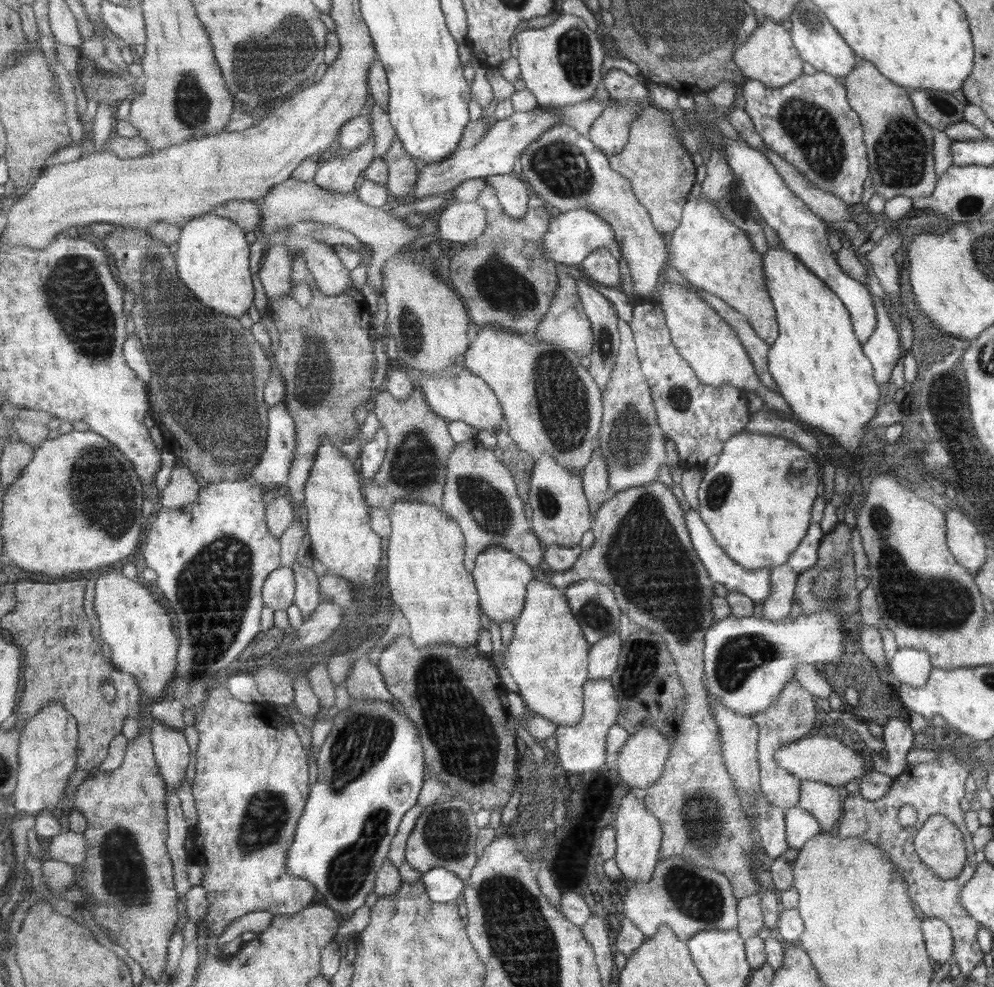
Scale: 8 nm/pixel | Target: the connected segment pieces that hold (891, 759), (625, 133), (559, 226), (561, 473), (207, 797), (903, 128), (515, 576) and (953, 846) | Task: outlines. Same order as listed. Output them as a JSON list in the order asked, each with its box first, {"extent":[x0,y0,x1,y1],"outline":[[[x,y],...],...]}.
[{"extent":[883,718,914,779],"outline":[[[892,718],[889,729],[883,732],[883,740],[887,750],[886,759],[890,764],[890,770],[884,770],[884,772],[894,779],[900,776],[909,765],[907,756],[914,741],[913,729],[906,720]]]},{"extent":[590,99,645,158],"outline":[[[610,99],[612,105],[606,107],[602,117],[596,120],[591,130],[590,138],[610,158],[622,154],[631,141],[631,130],[636,119],[645,110],[640,102],[630,99]]]},{"extent":[544,208,623,268],"outline":[[[586,208],[561,212],[552,218],[550,232],[546,234],[544,245],[546,245],[544,256],[548,260],[554,260],[558,264],[576,264],[579,268],[595,250],[600,248],[610,248],[618,260],[623,257],[614,227],[598,213]]]},{"extent":[530,453,595,547],"outline":[[[544,453],[534,467],[530,497],[534,510],[532,524],[544,544],[567,547],[580,545],[584,540],[584,534],[593,530],[595,520],[591,514],[591,502],[585,490],[585,478],[582,474],[565,467],[550,453]]]},{"extent":[192,681,319,937],"outline":[[[222,681],[211,689],[209,697],[202,706],[196,716],[195,728],[199,732],[200,743],[198,746],[198,762],[196,778],[193,783],[193,794],[196,799],[196,807],[199,814],[199,824],[193,828],[195,851],[192,853],[193,861],[196,862],[206,874],[205,884],[203,885],[208,890],[208,915],[206,922],[209,926],[209,934],[220,937],[226,932],[228,926],[236,919],[247,916],[248,914],[267,911],[276,915],[296,915],[304,910],[307,910],[311,905],[314,905],[314,898],[319,893],[314,882],[291,874],[288,860],[290,848],[296,842],[296,832],[298,832],[298,824],[307,810],[307,804],[311,797],[312,778],[310,778],[310,754],[300,738],[300,734],[296,732],[294,725],[286,724],[282,720],[282,716],[274,716],[266,703],[248,703],[238,700],[229,687]]]},{"extent":[846,59,938,201],"outline":[[[866,59],[858,61],[846,75],[846,98],[858,113],[869,161],[869,184],[886,201],[895,196],[927,197],[934,192],[938,177],[933,158],[932,127],[914,110],[905,87],[890,82]]]},{"extent":[473,545,534,626],"outline":[[[496,545],[480,554],[473,572],[481,594],[483,611],[500,626],[506,621],[518,624],[528,600],[528,589],[534,579],[534,567],[515,551]]]},{"extent":[913,814,967,880],"outline":[[[944,814],[926,819],[913,846],[920,861],[943,880],[957,878],[967,863],[963,834]]]}]

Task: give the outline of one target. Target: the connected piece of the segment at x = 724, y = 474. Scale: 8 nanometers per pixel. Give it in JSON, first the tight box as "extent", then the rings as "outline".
{"extent":[700,431,818,570],"outline":[[[748,431],[736,434],[724,445],[716,465],[712,469],[703,470],[700,515],[715,535],[716,542],[736,564],[752,570],[783,565],[798,548],[812,522],[810,510],[818,498],[818,468],[813,455],[786,438]]]}

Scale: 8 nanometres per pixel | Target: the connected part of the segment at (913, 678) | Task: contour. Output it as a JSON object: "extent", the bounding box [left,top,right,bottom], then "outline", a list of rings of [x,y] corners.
{"extent":[890,649,933,687],"outline":[[[900,649],[890,667],[900,684],[913,687],[926,686],[933,668],[929,654],[917,649]]]}

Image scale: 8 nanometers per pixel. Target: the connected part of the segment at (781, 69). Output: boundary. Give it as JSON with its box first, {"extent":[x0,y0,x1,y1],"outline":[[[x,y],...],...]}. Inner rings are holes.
{"extent":[736,18,802,88],"outline":[[[766,18],[759,24],[746,42],[736,49],[736,66],[739,70],[749,79],[759,80],[770,88],[780,88],[802,75],[802,62],[789,31],[772,18]]]}

